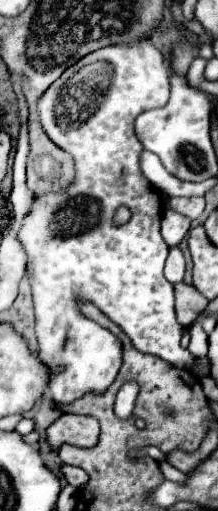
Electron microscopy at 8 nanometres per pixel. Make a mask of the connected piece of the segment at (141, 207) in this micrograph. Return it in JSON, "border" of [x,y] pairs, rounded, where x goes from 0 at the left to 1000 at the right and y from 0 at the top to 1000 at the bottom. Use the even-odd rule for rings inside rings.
{"border":[[[674,78],[674,82],[647,82],[647,86],[610,86],[610,90],[491,90],[491,94],[463,94],[445,102],[417,102],[399,106],[390,114],[372,114],[353,125],[335,125],[326,133],[307,133],[289,141],[289,149],[271,149],[216,180],[197,180],[188,196],[170,200],[170,215],[179,215],[179,231],[188,231],[188,247],[206,250],[206,262],[225,266],[225,274],[243,274],[280,294],[317,297],[344,313],[344,348],[335,348],[335,360],[317,360],[289,376],[216,376],[216,380],[188,380],[188,384],[151,384],[151,395],[142,395],[142,407],[133,415],[115,419],[106,427],[106,438],[87,446],[87,458],[78,458],[78,470],[106,477],[115,485],[115,497],[124,497],[124,540],[133,540],[133,556],[142,556],[142,568],[151,568],[151,591],[161,591],[161,618],[179,618],[170,626],[170,638],[161,638],[161,650],[170,650],[170,665],[179,665],[179,697],[188,705],[225,716],[225,720],[261,720],[261,716],[289,716],[289,728],[280,732],[243,732],[234,744],[225,744],[225,771],[252,787],[271,791],[317,791],[353,779],[372,779],[390,767],[482,767],[500,759],[500,751],[528,744],[546,720],[555,720],[555,669],[500,650],[482,646],[472,638],[454,638],[445,630],[427,626],[399,626],[353,595],[362,587],[399,587],[399,591],[427,591],[445,603],[463,603],[463,611],[482,611],[528,634],[546,634],[564,642],[564,650],[601,661],[610,677],[647,689],[683,689],[702,697],[729,697],[821,720],[858,720],[885,712],[885,697],[839,685],[821,677],[830,669],[830,650],[839,642],[812,634],[812,622],[803,622],[803,603],[794,603],[794,556],[757,548],[748,540],[748,517],[757,517],[757,505],[766,505],[766,489],[775,481],[757,477],[748,462],[739,462],[739,450],[729,450],[729,434],[739,434],[739,419],[748,419],[748,387],[729,380],[729,372],[711,364],[693,364],[693,356],[647,341],[638,333],[638,301],[656,294],[647,278],[628,274],[619,258],[610,258],[610,239],[619,231],[665,219],[665,215],[693,215],[693,211],[739,211],[757,207],[775,196],[775,141],[766,141],[766,129],[748,121],[748,110],[739,102]],[[546,403],[583,403],[610,423],[583,438],[564,442],[528,442],[518,438],[518,419]]]}

